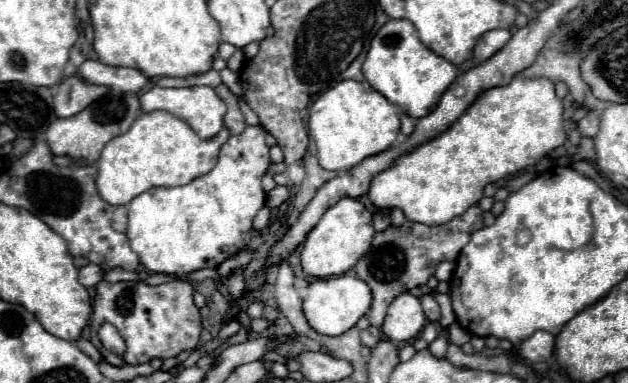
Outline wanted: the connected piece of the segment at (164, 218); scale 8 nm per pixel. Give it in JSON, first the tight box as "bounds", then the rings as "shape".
{"bounds":[127,126,269,274],"shape":[[[247,126],[241,134],[237,136],[231,136],[223,146],[221,146],[221,152],[219,152],[219,160],[217,160],[217,166],[207,172],[205,176],[199,176],[195,178],[193,182],[185,184],[185,186],[175,186],[175,188],[149,188],[147,192],[135,196],[131,202],[129,202],[129,228],[127,228],[127,238],[131,242],[131,248],[139,254],[139,260],[141,264],[149,270],[149,272],[163,272],[163,274],[191,274],[193,270],[201,270],[201,268],[217,268],[223,260],[235,256],[241,248],[245,248],[251,240],[251,224],[253,224],[253,218],[255,214],[265,206],[265,192],[261,188],[261,176],[267,172],[269,168],[269,146],[265,144],[265,130],[261,126]]]}

